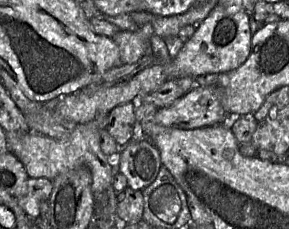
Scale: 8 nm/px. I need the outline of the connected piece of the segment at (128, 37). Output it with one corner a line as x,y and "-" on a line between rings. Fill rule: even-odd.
147,23
137,31
119,31
112,40
119,49
121,63
133,64
146,54
151,54
149,41
154,35
151,23

